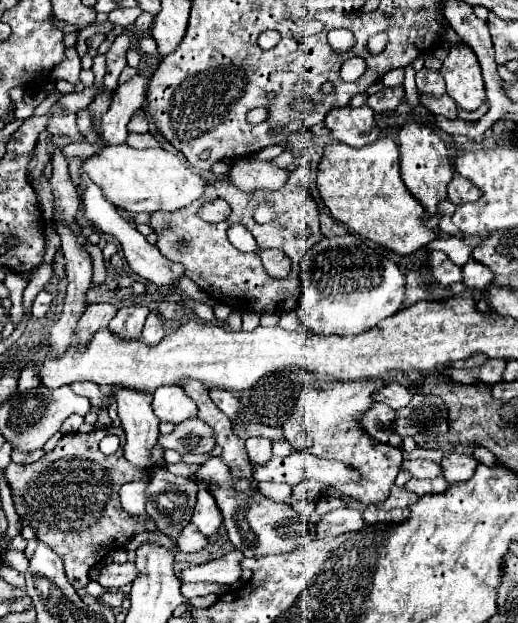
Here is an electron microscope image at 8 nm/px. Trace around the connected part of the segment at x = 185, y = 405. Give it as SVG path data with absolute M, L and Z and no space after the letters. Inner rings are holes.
M160 387L154 391L152 409L160 421L180 425L186 419L198 415L196 403L184 393L182 387Z

